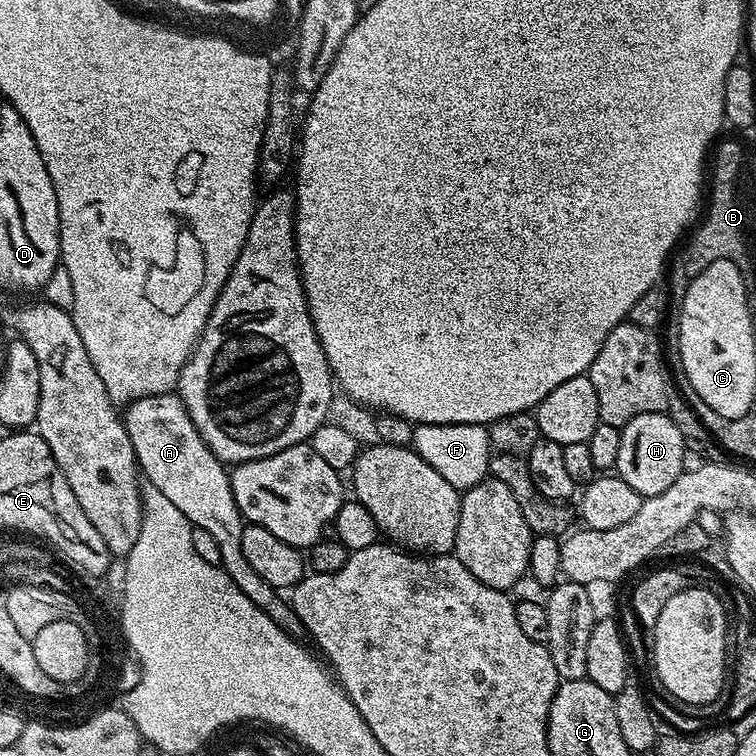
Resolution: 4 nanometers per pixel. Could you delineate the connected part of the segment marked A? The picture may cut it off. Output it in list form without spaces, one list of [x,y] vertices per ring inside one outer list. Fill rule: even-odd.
[[[164,392],[160,396],[138,398],[123,409],[122,419],[126,426],[126,434],[130,434],[130,442],[134,446],[136,462],[143,479],[151,487],[157,488],[173,506],[178,506],[178,510],[182,510],[182,514],[186,514],[186,518],[193,528],[207,530],[214,537],[220,555],[219,565],[224,569],[224,573],[236,583],[238,590],[242,590],[242,594],[246,594],[246,598],[250,598],[250,602],[254,602],[254,606],[262,609],[283,632],[288,633],[289,636],[299,637],[302,625],[300,619],[294,614],[291,603],[285,597],[283,600],[280,597],[283,595],[277,589],[272,588],[270,582],[266,582],[266,578],[262,578],[262,574],[257,574],[254,566],[250,566],[250,562],[246,562],[246,554],[242,554],[242,530],[246,521],[238,510],[238,502],[234,502],[234,490],[229,469],[212,453],[210,446],[206,446],[206,442],[198,434],[198,430],[186,410],[186,406],[180,401],[179,395]]]

